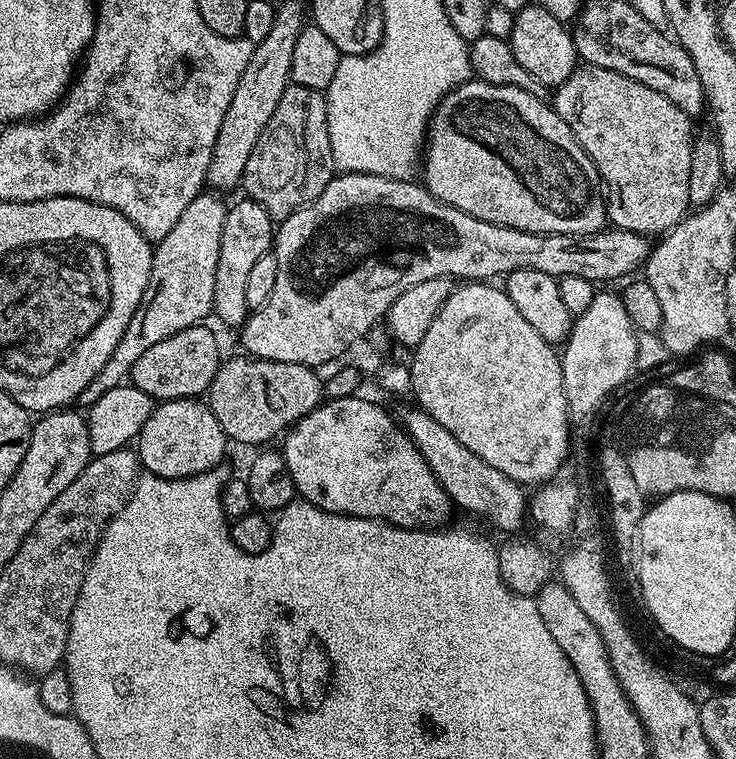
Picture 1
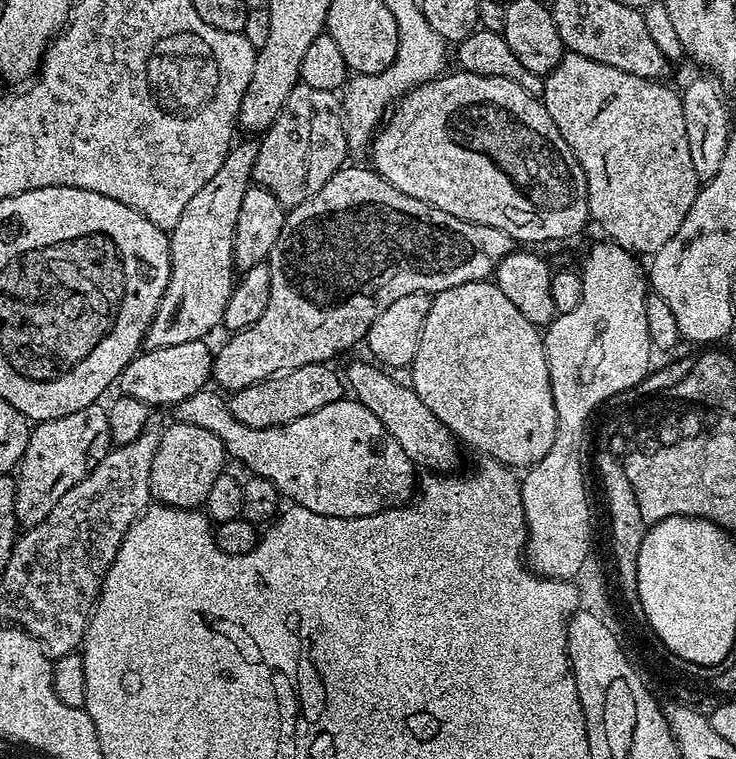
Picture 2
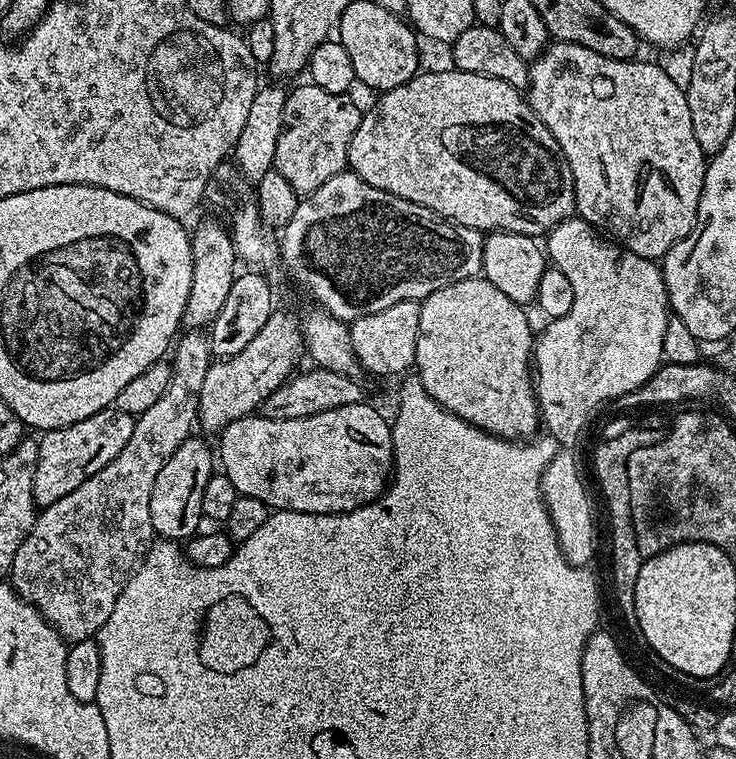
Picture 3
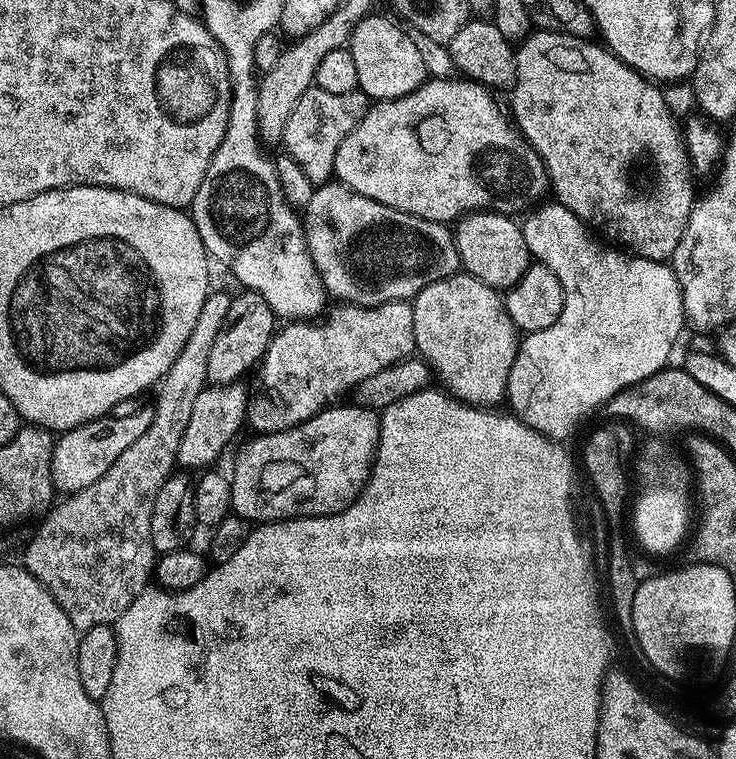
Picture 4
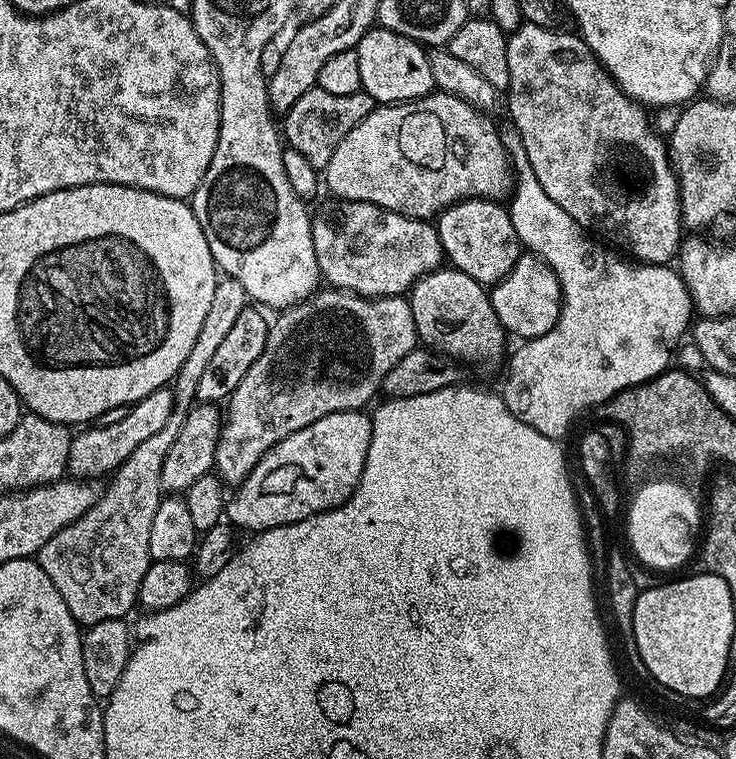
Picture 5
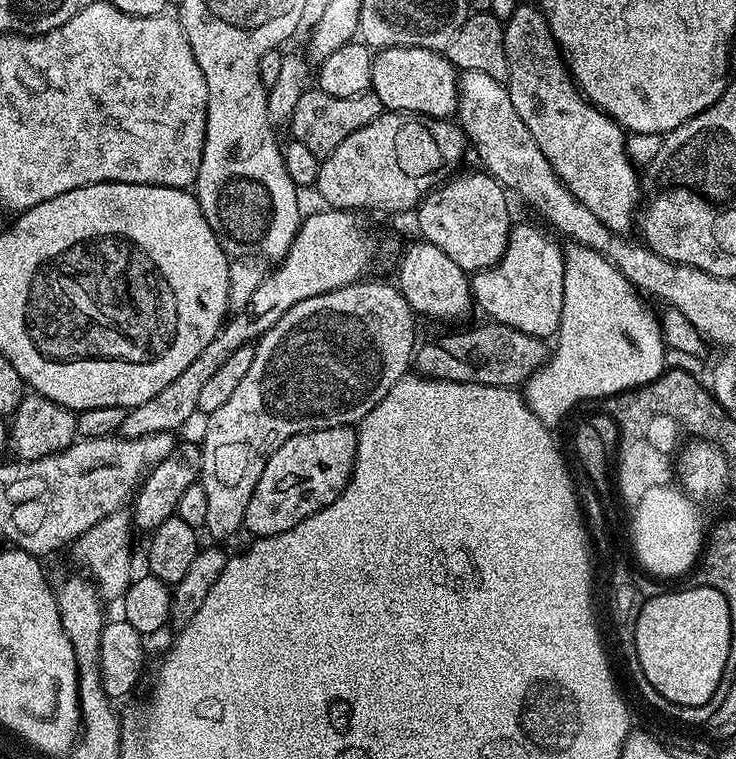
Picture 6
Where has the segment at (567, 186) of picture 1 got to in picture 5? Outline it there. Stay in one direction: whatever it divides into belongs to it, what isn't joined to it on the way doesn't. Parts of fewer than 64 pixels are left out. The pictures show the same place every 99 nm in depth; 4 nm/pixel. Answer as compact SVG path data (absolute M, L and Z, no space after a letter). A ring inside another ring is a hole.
M439 90L403 104L377 106L338 142L334 158L322 170L323 183L337 200L370 202L415 220L431 221L460 200L503 201L514 188L514 164L512 168L508 152L488 116L491 115L470 102Z

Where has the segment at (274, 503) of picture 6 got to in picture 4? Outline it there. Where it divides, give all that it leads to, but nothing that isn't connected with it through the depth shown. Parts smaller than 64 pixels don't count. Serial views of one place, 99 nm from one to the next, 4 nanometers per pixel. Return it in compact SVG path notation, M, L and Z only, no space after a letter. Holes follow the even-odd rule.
M349 402L345 408L329 406L318 415L310 417L306 422L302 422L293 428L287 428L281 432L265 432L253 435L253 440L241 450L236 456L236 465L230 471L232 482L232 512L237 516L243 517L249 522L271 522L274 520L296 520L300 516L329 516L338 514L342 510L350 507L358 497L360 491L364 489L364 484L368 481L368 475L372 472L372 462L376 458L376 448L380 437L380 417L371 408L357 406Z

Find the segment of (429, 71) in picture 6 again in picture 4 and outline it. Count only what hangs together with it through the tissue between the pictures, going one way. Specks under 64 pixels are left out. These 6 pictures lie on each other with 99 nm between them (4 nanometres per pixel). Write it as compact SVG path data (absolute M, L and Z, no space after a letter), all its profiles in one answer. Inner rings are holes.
M376 15L364 16L354 26L352 39L346 45L354 54L354 66L358 66L359 91L373 101L402 98L424 83L428 71L422 66L422 54L418 54L418 46L414 46L405 25L395 24L388 16Z

